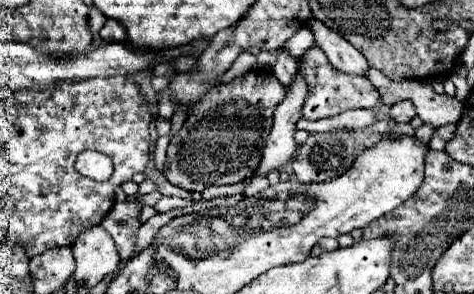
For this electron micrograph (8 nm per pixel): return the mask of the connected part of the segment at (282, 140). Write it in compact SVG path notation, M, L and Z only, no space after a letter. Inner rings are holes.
M299 72L295 74L293 82L285 88L283 102L277 104L275 108L273 128L265 142L261 164L249 180L267 178L271 170L281 170L289 160L293 160L297 152L295 132L297 132L297 122L301 118L301 106L305 102L305 94L307 94L307 82Z

